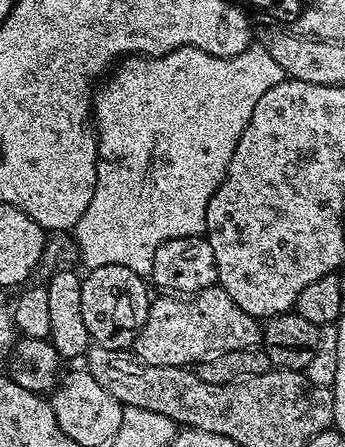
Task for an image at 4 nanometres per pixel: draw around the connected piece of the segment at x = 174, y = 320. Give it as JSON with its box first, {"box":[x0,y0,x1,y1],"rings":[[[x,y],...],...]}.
{"box":[133,287,261,367],"rings":[[[206,287],[190,297],[152,298],[145,325],[135,338],[133,355],[136,360],[154,367],[185,367],[199,365],[226,351],[258,348],[261,323],[229,297],[222,287]]]}

